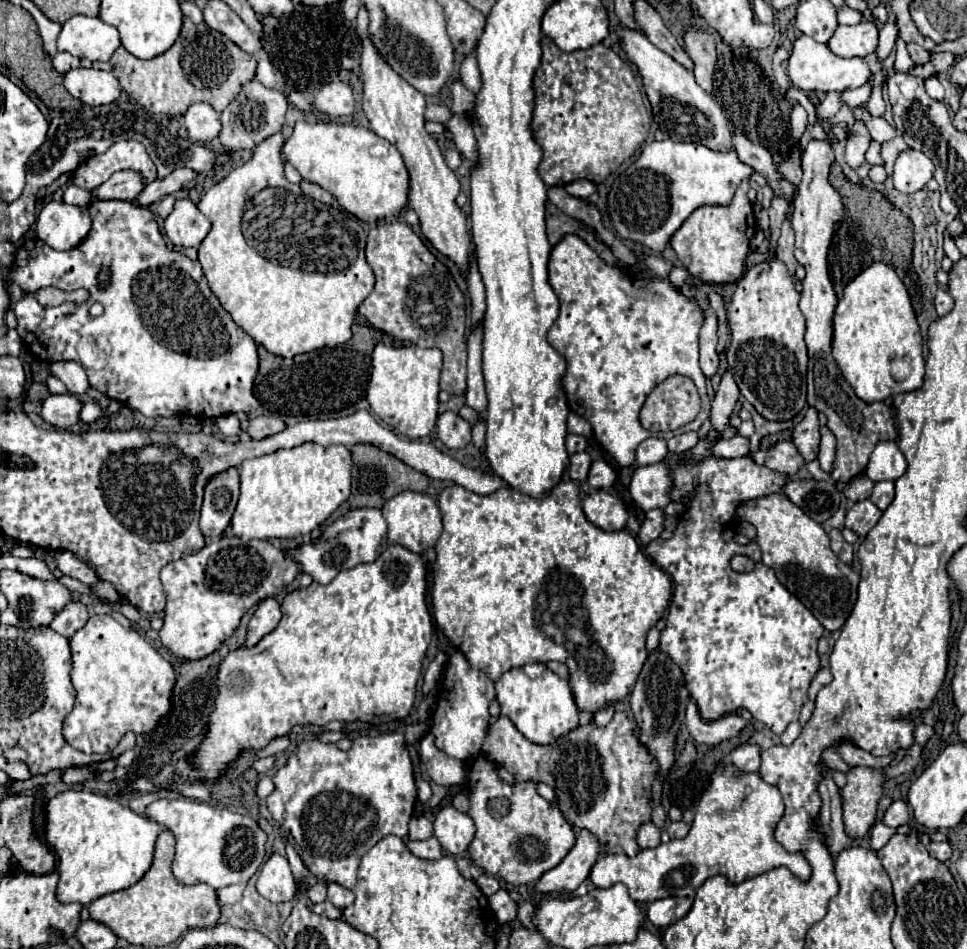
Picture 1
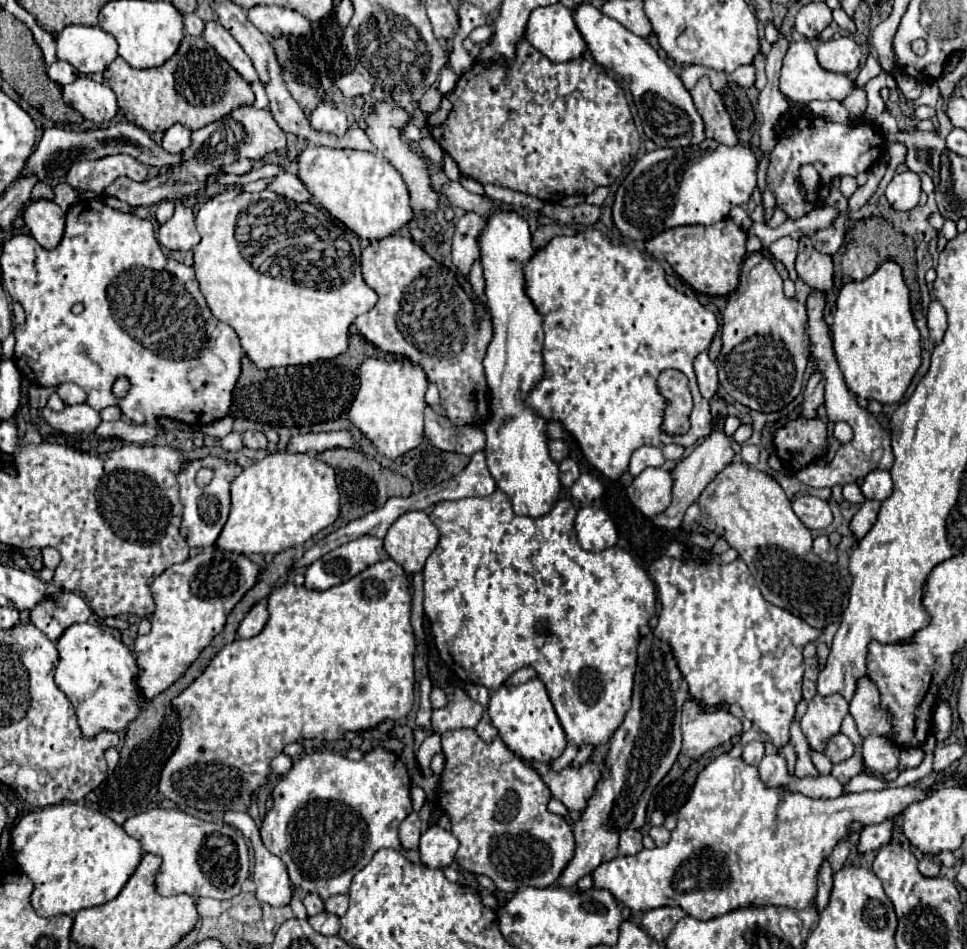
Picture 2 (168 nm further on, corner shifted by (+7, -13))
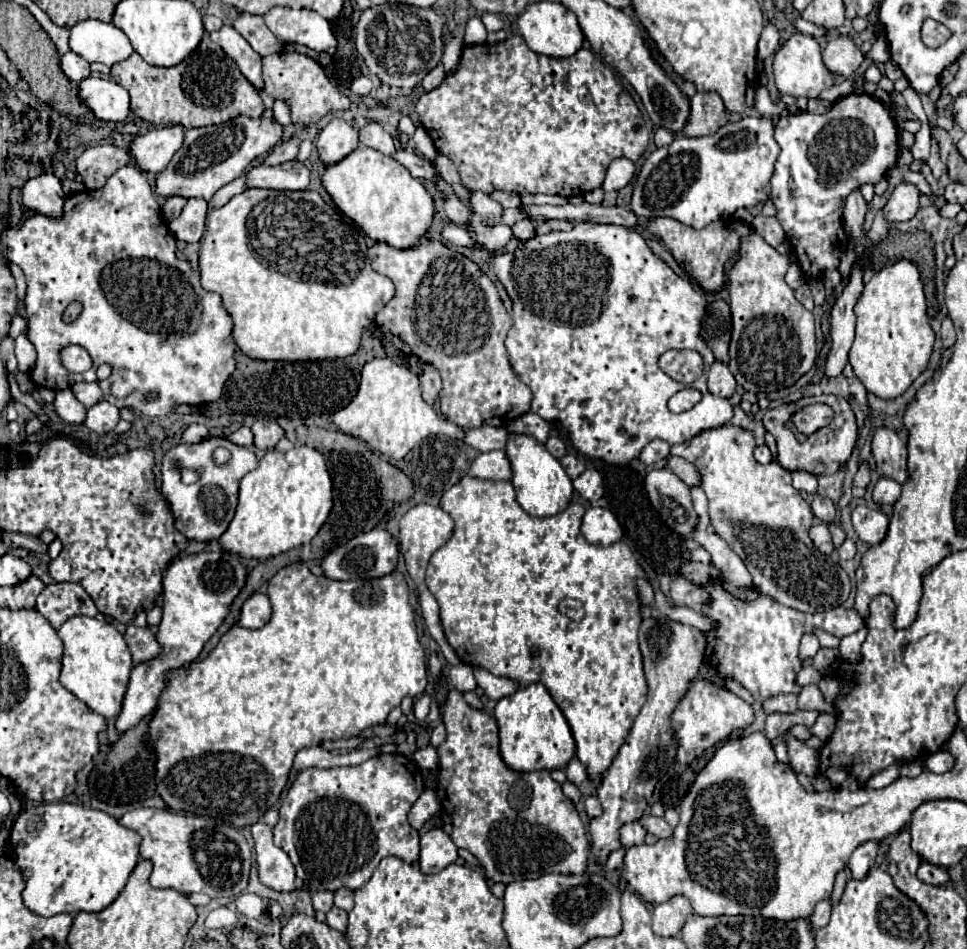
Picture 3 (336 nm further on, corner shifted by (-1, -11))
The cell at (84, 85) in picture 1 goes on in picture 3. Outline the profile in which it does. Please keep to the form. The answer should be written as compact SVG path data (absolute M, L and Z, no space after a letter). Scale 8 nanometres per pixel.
M91 75L79 83L79 97L101 121L125 121L129 115L129 93L111 79Z

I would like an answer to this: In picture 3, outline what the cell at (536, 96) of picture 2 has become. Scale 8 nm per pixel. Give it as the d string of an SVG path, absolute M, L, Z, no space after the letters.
M511 35L511 37L507 37L505 41L499 41L499 43L465 45L463 51L461 51L461 59L459 59L457 69L447 73L439 87L435 87L435 89L431 89L431 91L427 91L419 97L417 115L419 115L419 121L425 127L427 135L433 139L437 151L443 153L445 157L449 157L453 161L453 165L457 167L457 173L461 177L463 187L467 187L469 193L483 191L485 195L489 195L491 191L517 193L517 195L525 195L523 191L527 191L527 193L547 193L547 195L563 195L563 197L583 195L591 189L601 187L601 183L605 179L605 173L607 173L607 167L615 157L629 157L631 161L637 161L641 157L641 153L647 149L647 141L649 141L649 131L645 127L645 121L643 121L635 101L617 83L611 67L607 67L591 49L579 49L571 57L555 59L555 57L533 53L527 47L527 43L521 35Z

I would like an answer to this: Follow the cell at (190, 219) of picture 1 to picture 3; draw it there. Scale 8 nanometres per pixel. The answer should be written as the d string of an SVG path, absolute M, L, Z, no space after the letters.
M189 199L183 207L183 213L169 223L169 231L175 235L175 239L185 243L195 243L201 239L205 229L205 213L207 213L207 201L205 199Z

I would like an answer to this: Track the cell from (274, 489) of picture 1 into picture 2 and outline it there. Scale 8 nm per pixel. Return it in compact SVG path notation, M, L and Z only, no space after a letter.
M273 453L245 467L231 483L231 513L217 539L225 551L253 555L279 553L305 543L335 523L341 513L335 471L315 455Z

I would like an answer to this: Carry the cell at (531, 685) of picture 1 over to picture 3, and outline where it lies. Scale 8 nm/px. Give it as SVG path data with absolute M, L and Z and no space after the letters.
M533 683L529 687L517 689L513 695L503 697L493 713L499 727L501 759L513 771L527 773L537 769L565 769L575 757L575 739L571 727L545 685Z

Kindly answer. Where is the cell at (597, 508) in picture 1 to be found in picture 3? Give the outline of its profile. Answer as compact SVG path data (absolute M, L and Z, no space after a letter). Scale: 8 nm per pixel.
M593 507L593 509L585 511L583 523L581 523L581 533L585 535L585 539L589 543L603 545L603 547L613 545L623 537L623 531L621 531L615 515L601 507Z

